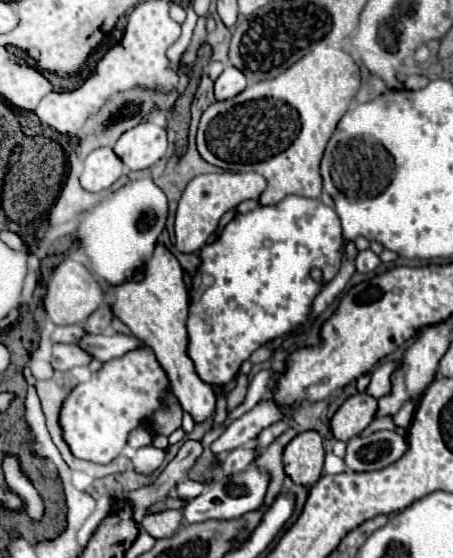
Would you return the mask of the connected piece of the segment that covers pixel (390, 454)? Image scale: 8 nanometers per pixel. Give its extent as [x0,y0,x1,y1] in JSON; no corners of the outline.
[345,430,407,472]

